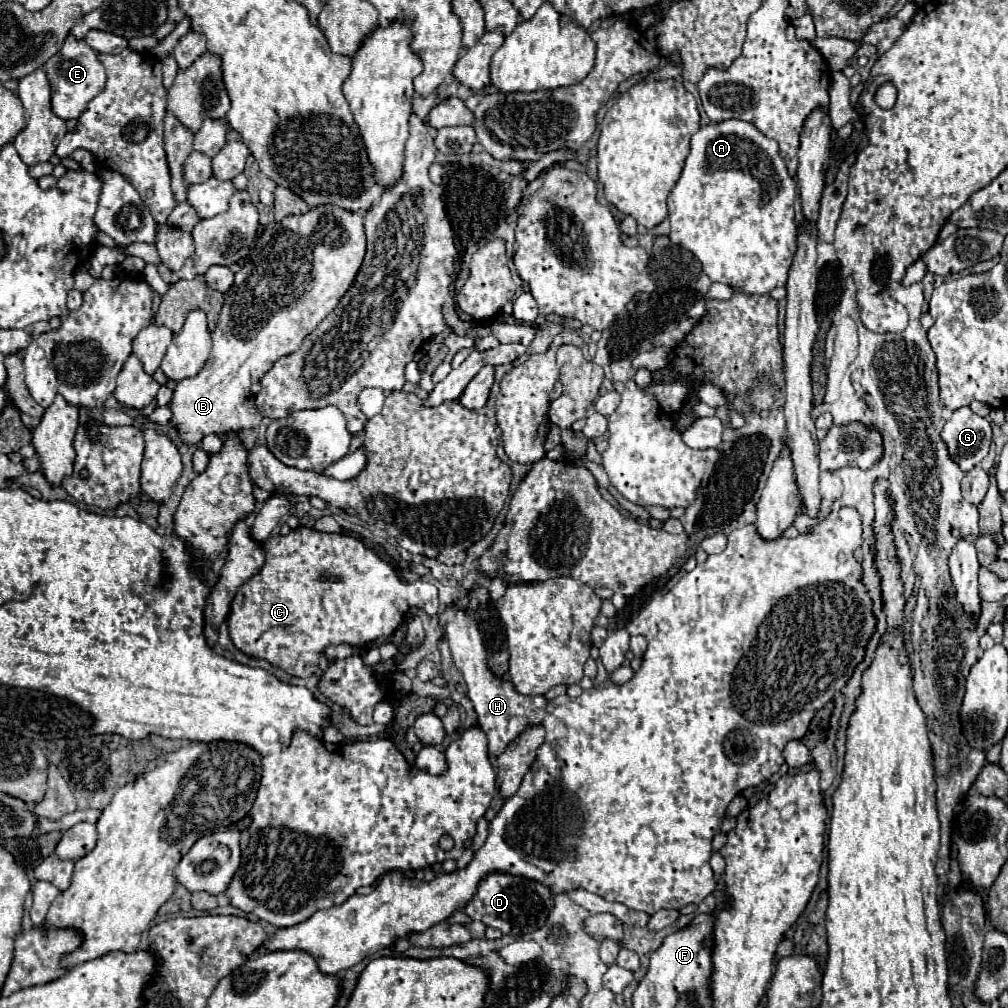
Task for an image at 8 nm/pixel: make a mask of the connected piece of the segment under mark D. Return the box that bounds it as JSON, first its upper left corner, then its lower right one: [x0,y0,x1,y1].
[461,871,551,935]

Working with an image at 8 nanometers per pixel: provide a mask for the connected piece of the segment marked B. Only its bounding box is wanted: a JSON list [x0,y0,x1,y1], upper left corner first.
[169,205,365,445]

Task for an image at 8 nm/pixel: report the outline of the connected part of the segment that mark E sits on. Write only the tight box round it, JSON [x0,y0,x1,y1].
[47,35,105,119]

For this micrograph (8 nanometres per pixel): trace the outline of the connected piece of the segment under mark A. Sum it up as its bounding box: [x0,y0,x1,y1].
[667,119,797,293]

